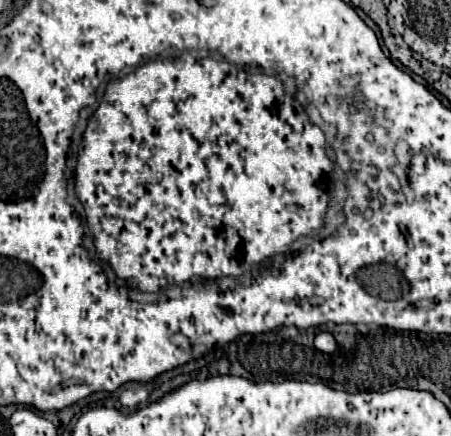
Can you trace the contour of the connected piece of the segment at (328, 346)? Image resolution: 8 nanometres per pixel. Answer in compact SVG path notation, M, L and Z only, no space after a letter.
M321 331L315 335L315 347L323 353L335 353L335 339L331 333L327 331Z

